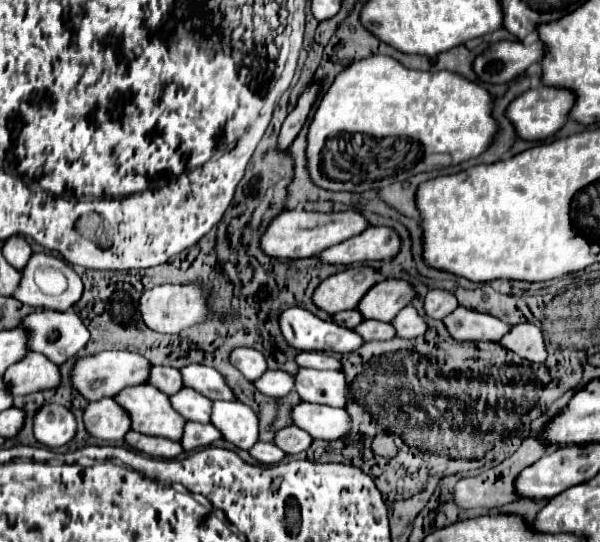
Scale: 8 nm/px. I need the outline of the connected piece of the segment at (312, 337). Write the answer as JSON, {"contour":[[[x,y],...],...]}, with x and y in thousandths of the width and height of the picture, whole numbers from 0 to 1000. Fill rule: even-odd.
{"contour":[[[498,565],[468,576],[465,605],[475,631],[495,646],[585,649],[605,635],[588,609],[562,601],[558,594],[542,594]]]}

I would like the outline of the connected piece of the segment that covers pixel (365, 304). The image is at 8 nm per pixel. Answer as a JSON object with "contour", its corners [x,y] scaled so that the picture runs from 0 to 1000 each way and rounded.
{"contour":[[[635,517],[598,554],[598,576],[608,590],[652,594],[658,579],[685,561],[688,531],[672,517]]]}

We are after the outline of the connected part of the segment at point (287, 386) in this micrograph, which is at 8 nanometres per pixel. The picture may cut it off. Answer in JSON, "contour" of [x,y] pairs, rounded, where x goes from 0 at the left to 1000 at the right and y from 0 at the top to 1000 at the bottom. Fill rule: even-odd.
{"contour":[[[445,683],[435,697],[428,697],[422,705],[422,712],[442,727],[442,731],[452,731],[452,734],[465,734],[465,731],[478,731],[482,723],[488,723],[488,690],[478,690],[478,686],[452,686]]]}

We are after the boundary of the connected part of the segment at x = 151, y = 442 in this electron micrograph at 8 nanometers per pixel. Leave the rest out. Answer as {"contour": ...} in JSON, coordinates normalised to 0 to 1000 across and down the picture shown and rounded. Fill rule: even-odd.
{"contour":[[[212,797],[208,815],[222,823],[225,830],[255,841],[255,845],[295,845],[302,841],[305,827],[298,827],[298,815],[285,815],[282,808],[258,808],[258,804],[242,804],[232,797]]]}

